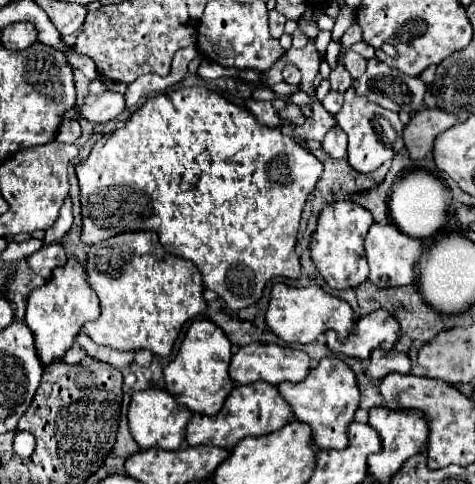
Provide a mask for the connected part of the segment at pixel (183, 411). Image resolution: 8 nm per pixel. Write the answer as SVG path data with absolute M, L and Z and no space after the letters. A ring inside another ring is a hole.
M140 390L132 394L130 406L128 406L128 428L132 438L140 448L164 448L164 450L176 450L184 444L184 424L188 424L192 412L186 406L180 406L172 394L166 390Z

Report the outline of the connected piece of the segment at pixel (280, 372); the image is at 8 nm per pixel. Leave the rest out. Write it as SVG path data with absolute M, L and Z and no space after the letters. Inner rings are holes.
M254 342L254 344L242 346L232 356L228 374L230 374L232 382L236 382L236 384L252 384L252 382L264 380L264 382L276 386L284 380L300 382L308 376L308 370L310 370L310 358L308 358L306 352L292 350L292 348L282 348L278 344L258 344L258 342Z

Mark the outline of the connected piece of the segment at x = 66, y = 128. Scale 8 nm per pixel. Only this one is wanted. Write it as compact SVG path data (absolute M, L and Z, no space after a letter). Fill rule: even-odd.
M72 120L72 122L66 122L66 124L60 128L56 140L58 140L58 142L76 142L76 140L80 138L80 134L82 134L80 124Z

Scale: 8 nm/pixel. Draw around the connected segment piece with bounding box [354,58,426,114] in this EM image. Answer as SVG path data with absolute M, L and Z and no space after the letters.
M378 58L368 60L368 70L354 82L354 86L360 96L394 112L408 108L408 112L414 114L426 94L426 84L420 78L408 78L398 70L390 70L390 66Z

